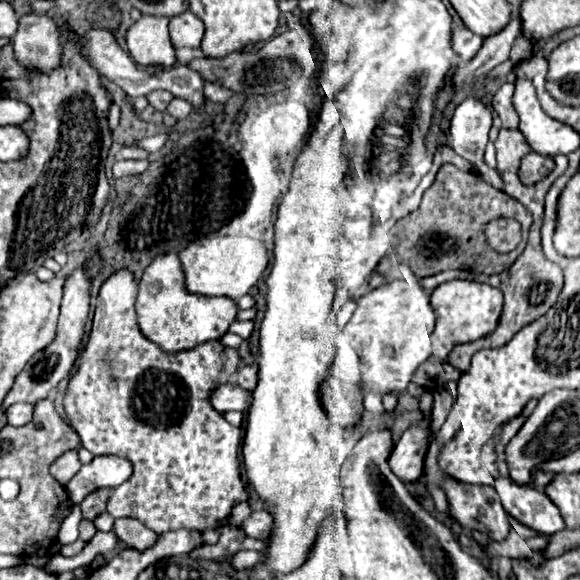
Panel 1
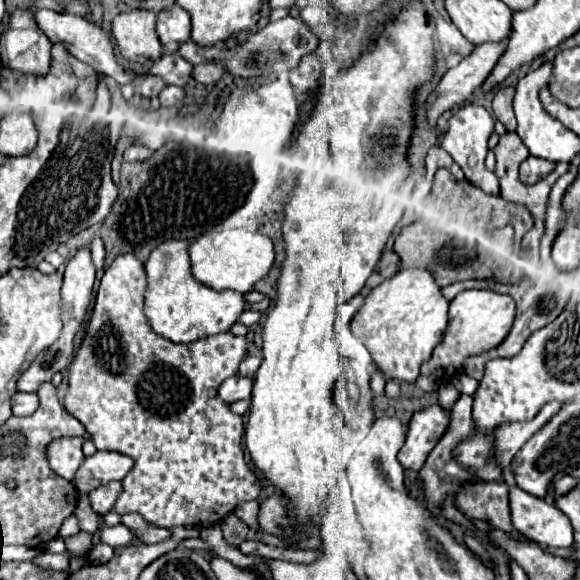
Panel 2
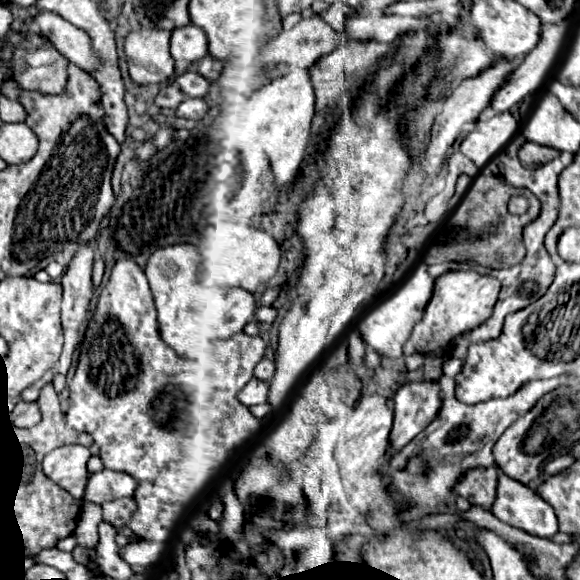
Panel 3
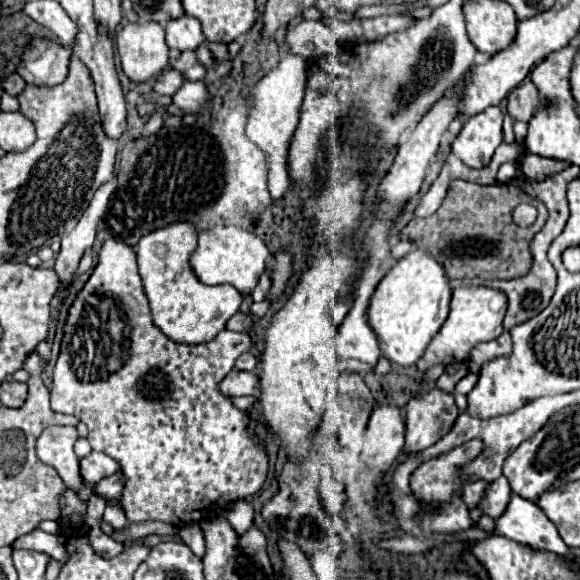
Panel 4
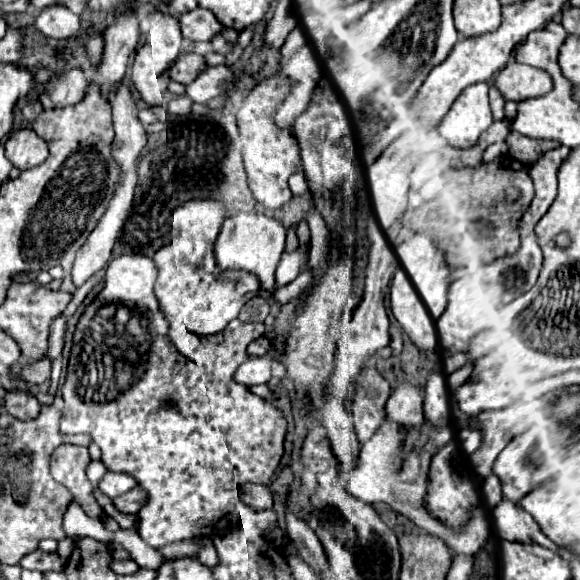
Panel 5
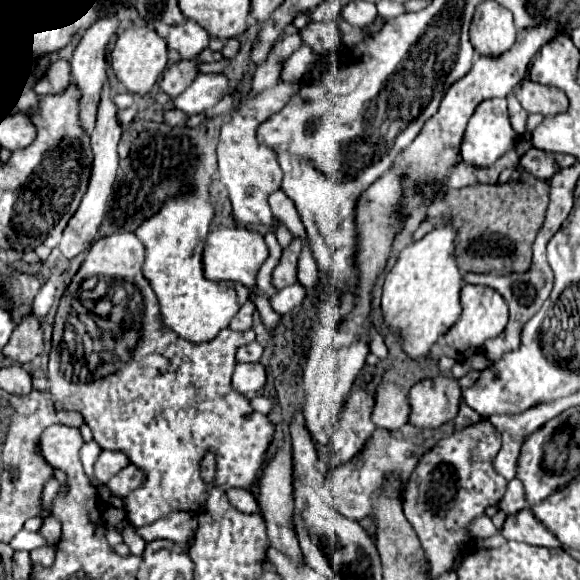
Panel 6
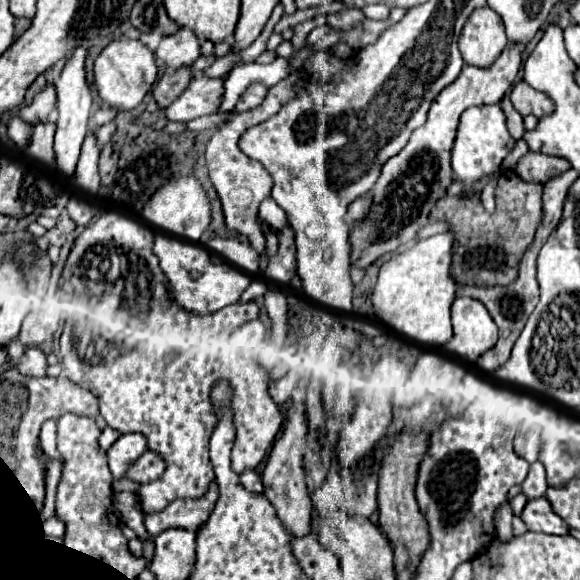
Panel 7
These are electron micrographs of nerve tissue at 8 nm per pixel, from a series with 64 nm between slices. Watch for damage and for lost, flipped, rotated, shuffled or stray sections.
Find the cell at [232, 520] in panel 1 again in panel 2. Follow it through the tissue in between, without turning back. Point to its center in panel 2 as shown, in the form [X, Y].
[247, 512]

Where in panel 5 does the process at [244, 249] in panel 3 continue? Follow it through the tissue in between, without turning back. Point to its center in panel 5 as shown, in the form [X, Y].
[257, 243]

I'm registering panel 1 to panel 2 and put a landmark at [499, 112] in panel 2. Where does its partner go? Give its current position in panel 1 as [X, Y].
[502, 107]

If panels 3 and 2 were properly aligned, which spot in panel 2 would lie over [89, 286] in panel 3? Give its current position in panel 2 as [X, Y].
[88, 274]

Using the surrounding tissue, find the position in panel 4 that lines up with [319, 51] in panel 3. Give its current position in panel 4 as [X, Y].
[310, 53]

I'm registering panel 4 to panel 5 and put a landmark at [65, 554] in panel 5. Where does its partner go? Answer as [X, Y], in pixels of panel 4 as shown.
[56, 534]

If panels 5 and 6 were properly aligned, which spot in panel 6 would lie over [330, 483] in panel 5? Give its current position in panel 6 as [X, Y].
[314, 496]

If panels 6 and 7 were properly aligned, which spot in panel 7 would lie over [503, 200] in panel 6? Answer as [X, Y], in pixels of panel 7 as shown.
[492, 210]

